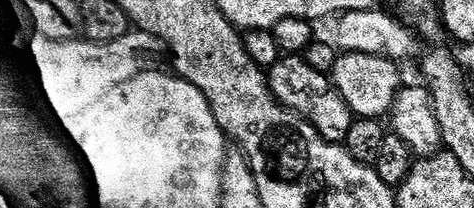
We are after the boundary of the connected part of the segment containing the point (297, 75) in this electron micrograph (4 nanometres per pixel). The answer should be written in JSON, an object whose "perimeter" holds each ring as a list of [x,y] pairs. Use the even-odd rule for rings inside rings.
{"perimeter":[[[282,55],[268,69],[270,89],[282,105],[288,106],[293,113],[299,113],[313,123],[321,133],[329,136],[331,141],[345,142],[348,127],[352,127],[354,114],[335,87],[329,72],[312,67],[302,55]]]}

